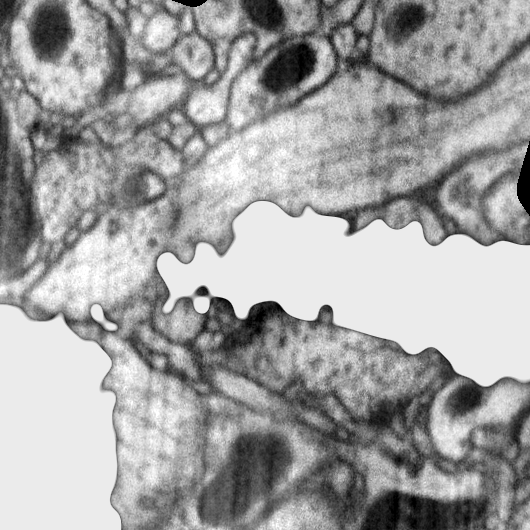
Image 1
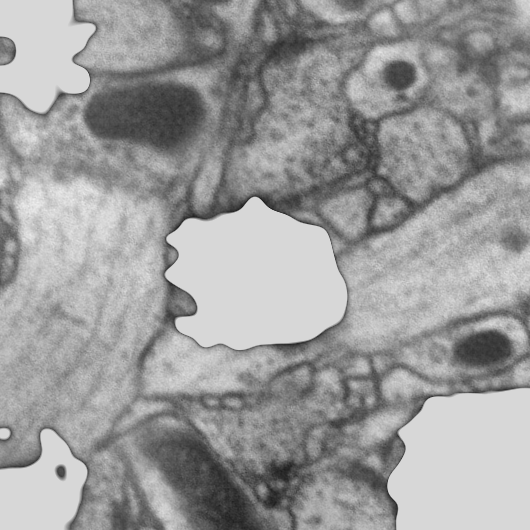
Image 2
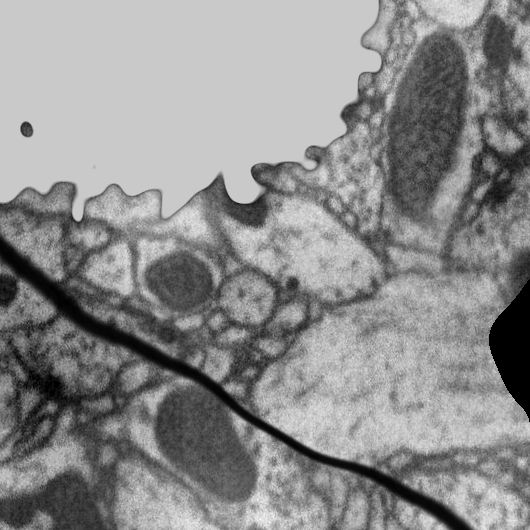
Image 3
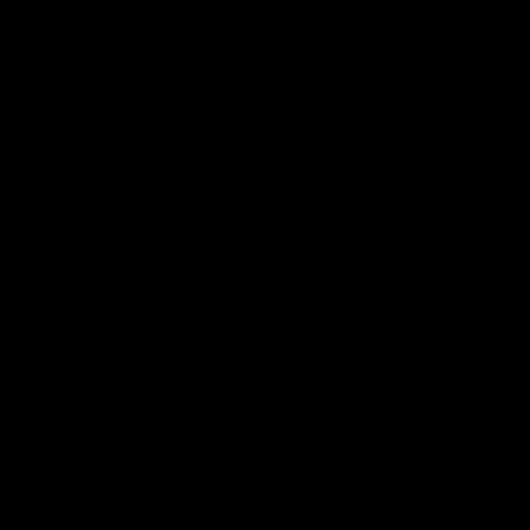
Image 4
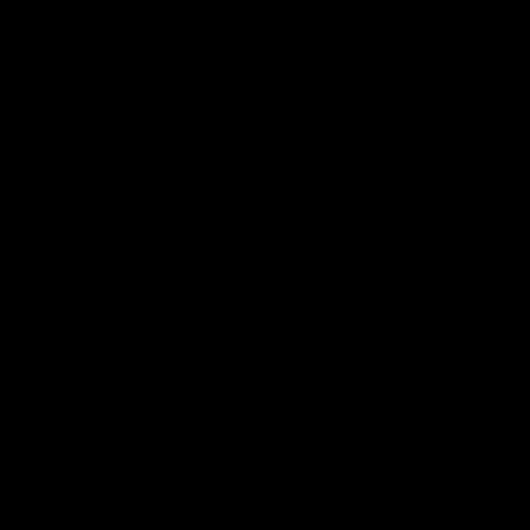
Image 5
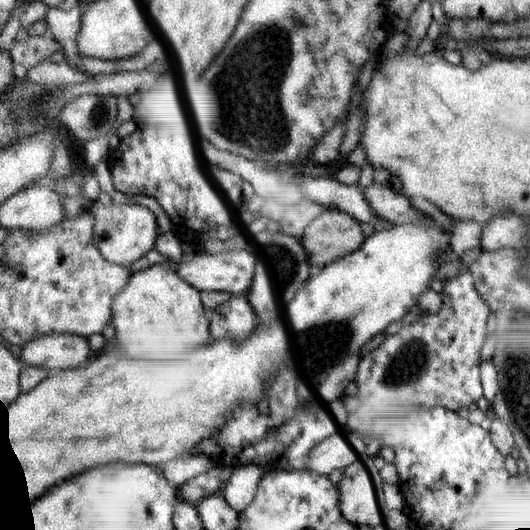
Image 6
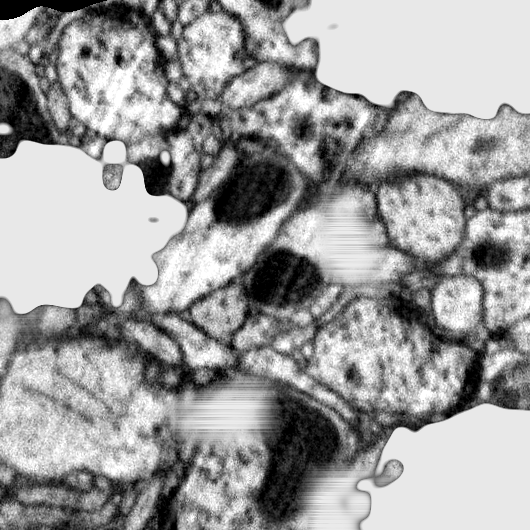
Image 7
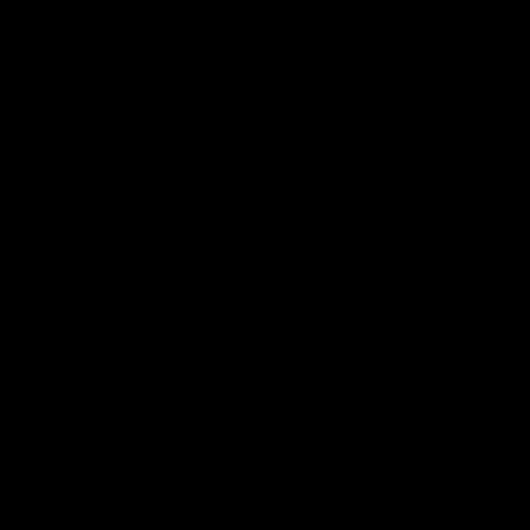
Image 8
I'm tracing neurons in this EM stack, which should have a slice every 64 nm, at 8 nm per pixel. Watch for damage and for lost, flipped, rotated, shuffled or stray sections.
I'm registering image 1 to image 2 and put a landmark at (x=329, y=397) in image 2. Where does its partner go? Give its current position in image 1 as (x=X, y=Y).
(x=153, y=152)

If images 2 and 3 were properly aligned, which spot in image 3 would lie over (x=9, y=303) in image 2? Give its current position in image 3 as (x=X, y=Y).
(x=423, y=434)

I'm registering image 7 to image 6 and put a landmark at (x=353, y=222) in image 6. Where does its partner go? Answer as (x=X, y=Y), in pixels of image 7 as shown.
(x=199, y=327)

